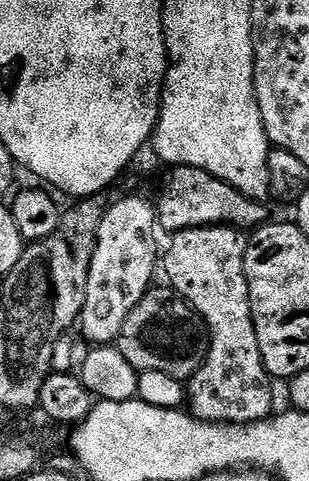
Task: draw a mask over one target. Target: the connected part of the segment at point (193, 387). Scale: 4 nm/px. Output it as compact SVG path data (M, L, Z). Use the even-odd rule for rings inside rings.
M211 226L209 228L186 228L183 232L175 232L169 237L170 249L165 249L164 264L166 260L166 276L169 287L173 288L206 324L206 331L210 334L210 349L206 355L206 360L196 370L194 377L188 382L188 411L197 420L209 420L212 424L252 424L256 420L265 420L275 411L274 396L270 393L270 383L272 377L266 371L264 358L260 354L260 342L256 338L256 326L252 322L252 306L250 305L250 295L248 294L248 278L246 277L246 245L247 237L239 229L229 226Z

